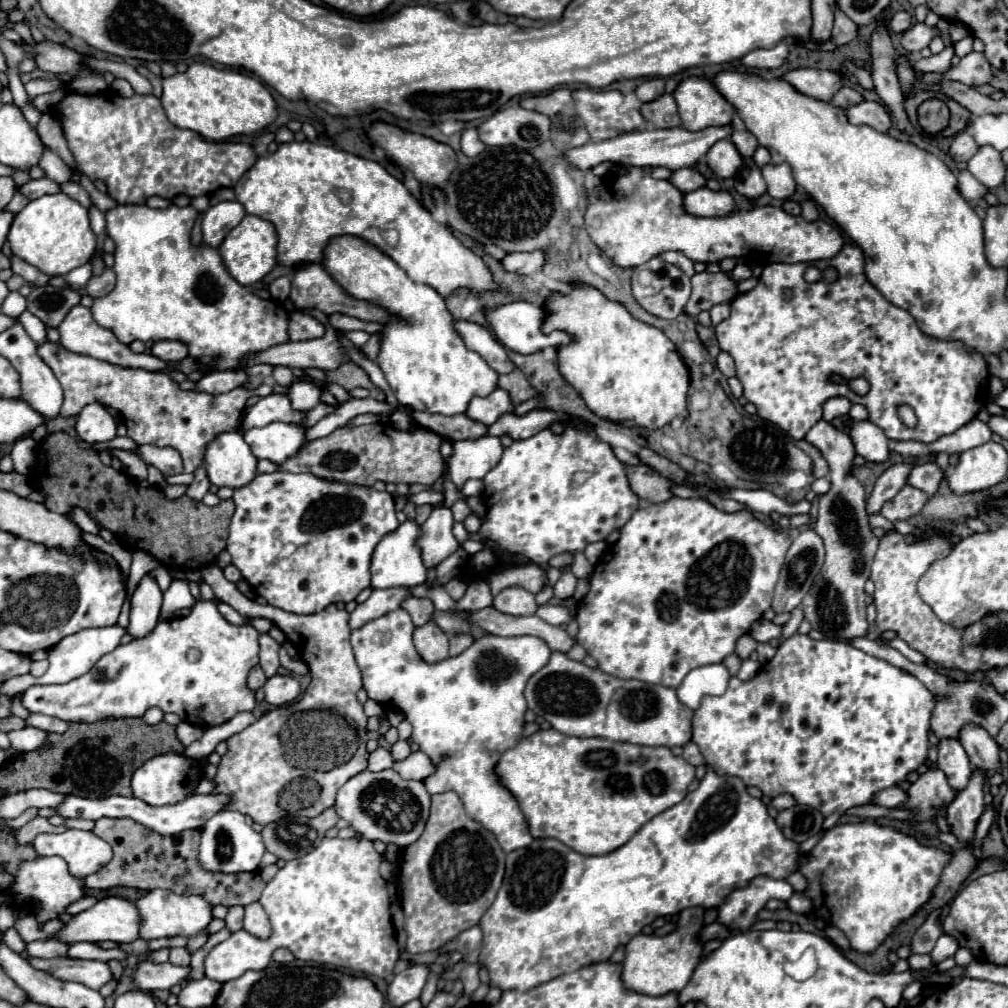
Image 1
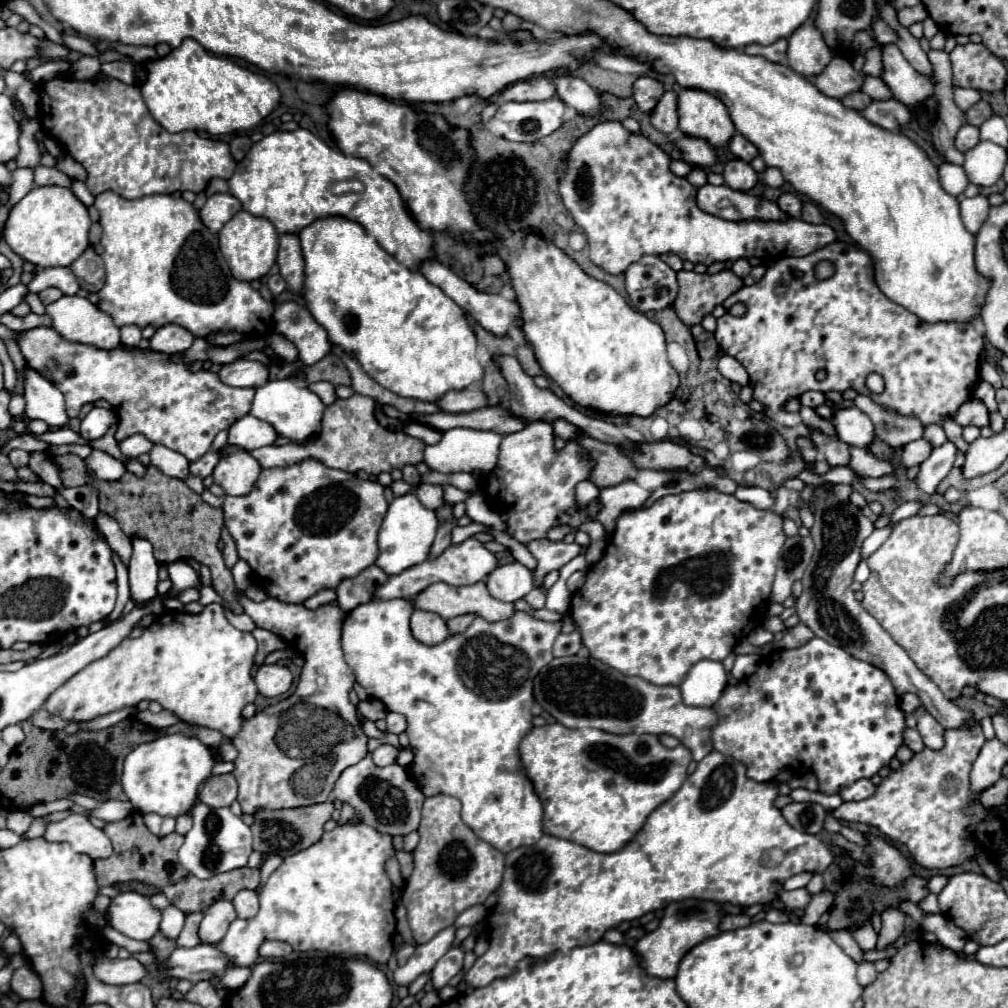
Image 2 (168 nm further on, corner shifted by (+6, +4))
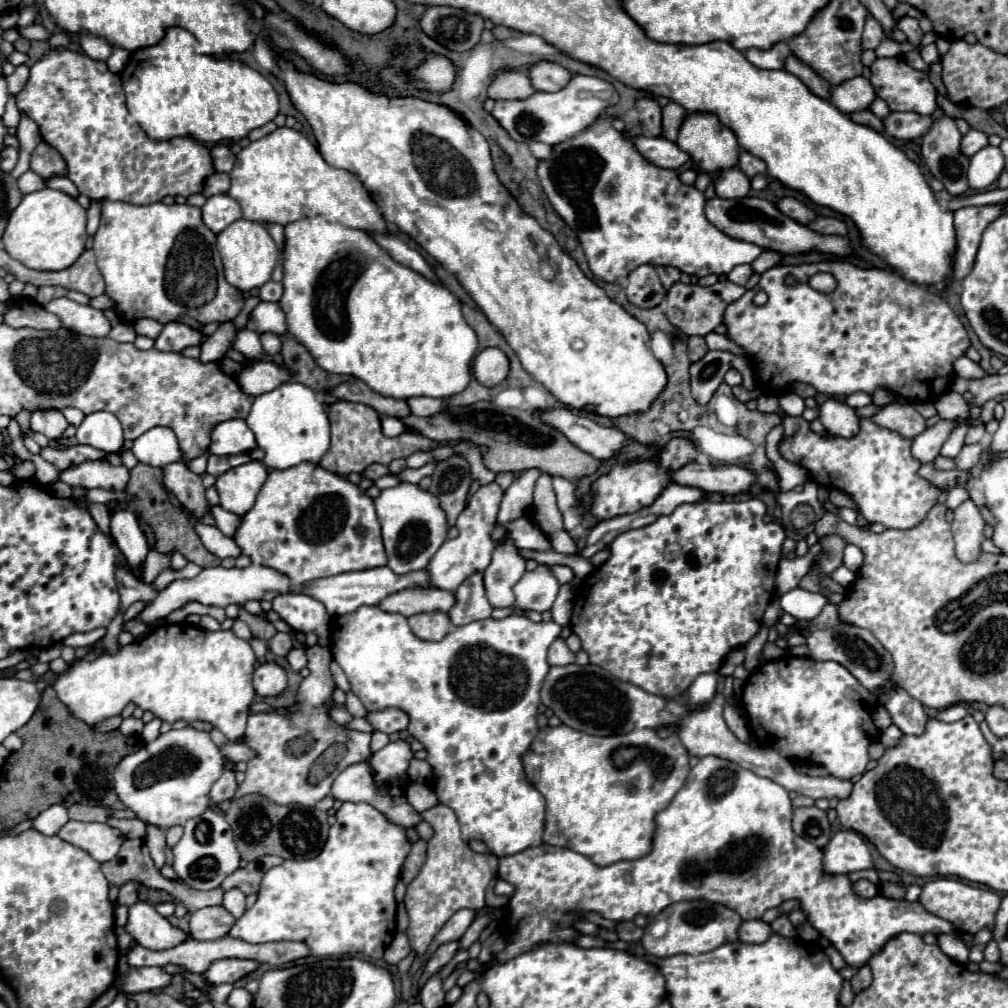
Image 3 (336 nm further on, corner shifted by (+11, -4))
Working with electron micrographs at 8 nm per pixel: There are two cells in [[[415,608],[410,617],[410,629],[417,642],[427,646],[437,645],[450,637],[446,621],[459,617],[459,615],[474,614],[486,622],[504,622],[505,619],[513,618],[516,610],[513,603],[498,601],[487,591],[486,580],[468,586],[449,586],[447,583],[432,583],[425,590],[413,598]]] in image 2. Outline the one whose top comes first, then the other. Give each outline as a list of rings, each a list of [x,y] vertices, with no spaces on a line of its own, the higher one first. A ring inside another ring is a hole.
[[[486,580],[474,583],[474,585],[460,587],[449,586],[443,582],[432,583],[413,599],[416,609],[430,611],[430,613],[442,617],[444,621],[457,618],[459,615],[474,614],[478,618],[485,619],[486,622],[496,623],[504,622],[505,619],[513,618],[513,615],[516,615],[513,603],[498,601],[491,597],[489,591],[487,591]]]
[[[414,608],[410,629],[414,639],[427,646],[437,645],[450,637],[449,628],[442,617],[421,609]]]

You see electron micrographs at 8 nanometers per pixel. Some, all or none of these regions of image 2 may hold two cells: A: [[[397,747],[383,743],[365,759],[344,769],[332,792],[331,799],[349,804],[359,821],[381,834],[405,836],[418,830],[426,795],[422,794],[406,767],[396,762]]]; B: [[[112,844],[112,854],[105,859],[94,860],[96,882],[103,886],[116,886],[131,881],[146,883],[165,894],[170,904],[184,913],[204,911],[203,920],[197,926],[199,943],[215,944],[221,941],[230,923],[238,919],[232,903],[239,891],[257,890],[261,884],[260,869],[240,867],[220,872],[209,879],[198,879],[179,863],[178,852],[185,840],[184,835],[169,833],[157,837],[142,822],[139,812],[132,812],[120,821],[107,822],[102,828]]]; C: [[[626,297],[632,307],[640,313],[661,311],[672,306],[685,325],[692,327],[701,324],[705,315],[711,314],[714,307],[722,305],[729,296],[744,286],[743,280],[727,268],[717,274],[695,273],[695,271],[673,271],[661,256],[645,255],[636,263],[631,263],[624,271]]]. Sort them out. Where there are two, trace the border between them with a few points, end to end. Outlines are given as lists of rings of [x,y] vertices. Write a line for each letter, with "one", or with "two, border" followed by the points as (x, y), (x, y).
A: two, border (370, 754), (371, 759), (379, 766), (395, 762)
B: two, border (231, 901), (224, 899), (216, 900), (204, 911)
C: two, border (677, 272), (678, 291), (672, 306)

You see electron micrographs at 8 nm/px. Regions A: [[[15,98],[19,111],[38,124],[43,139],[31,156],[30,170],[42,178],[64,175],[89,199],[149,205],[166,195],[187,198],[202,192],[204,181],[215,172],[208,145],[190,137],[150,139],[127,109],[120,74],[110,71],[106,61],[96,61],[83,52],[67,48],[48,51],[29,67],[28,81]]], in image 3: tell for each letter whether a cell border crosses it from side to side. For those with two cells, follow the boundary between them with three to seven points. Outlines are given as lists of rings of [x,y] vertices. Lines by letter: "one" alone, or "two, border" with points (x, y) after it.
A: two, border (43, 142), (45, 141), (51, 146), (63, 159), (66, 165), (65, 175)

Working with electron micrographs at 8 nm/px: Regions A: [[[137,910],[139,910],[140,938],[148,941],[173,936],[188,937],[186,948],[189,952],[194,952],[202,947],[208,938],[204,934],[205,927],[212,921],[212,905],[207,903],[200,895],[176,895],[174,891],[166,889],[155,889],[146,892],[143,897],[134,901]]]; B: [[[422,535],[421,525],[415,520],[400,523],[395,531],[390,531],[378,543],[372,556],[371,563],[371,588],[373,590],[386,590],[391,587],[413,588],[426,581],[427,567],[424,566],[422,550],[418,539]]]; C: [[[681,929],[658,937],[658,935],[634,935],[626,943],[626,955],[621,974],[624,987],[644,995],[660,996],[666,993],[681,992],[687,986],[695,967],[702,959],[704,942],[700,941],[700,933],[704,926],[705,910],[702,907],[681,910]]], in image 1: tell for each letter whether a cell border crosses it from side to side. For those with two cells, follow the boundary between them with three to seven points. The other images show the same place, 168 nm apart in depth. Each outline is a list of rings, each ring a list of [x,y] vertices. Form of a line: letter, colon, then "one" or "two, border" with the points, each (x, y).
A: one
B: one
C: one

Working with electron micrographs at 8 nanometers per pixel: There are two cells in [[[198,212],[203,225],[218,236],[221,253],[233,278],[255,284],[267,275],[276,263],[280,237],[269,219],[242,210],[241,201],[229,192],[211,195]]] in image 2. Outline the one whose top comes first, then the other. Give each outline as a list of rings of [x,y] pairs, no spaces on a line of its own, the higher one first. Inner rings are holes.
[[[227,192],[211,195],[198,212],[201,222],[209,232],[218,235],[225,223],[228,223],[241,210],[241,201]]]
[[[241,210],[228,223],[225,223],[217,236],[223,258],[231,270],[233,278],[238,281],[255,284],[264,275],[267,275],[269,269],[276,263],[280,235],[277,234],[271,221],[265,217],[255,216]]]

